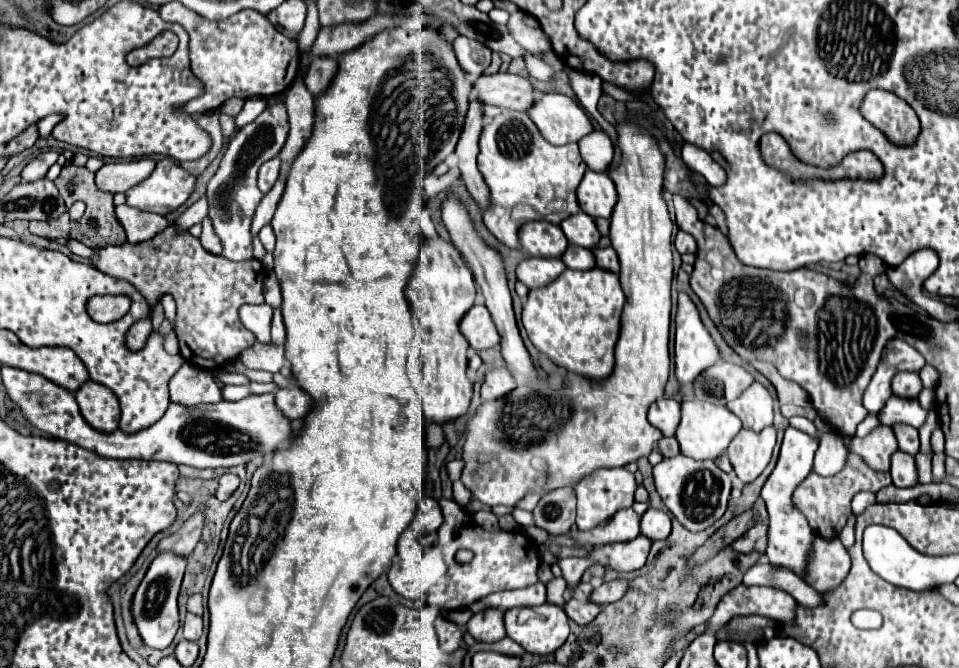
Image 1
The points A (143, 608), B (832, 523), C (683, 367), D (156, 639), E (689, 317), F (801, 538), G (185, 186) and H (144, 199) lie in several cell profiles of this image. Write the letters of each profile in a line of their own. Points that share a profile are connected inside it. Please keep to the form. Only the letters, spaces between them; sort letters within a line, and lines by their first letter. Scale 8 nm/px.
A D
B
C E
F
G H

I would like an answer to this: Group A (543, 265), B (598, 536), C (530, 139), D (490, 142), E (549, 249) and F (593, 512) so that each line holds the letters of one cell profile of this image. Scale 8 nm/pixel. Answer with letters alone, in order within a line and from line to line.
A
B
C D
E
F

